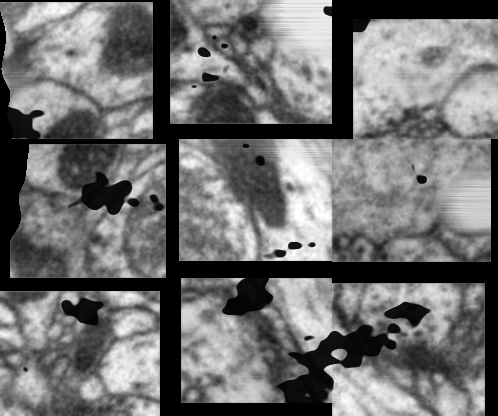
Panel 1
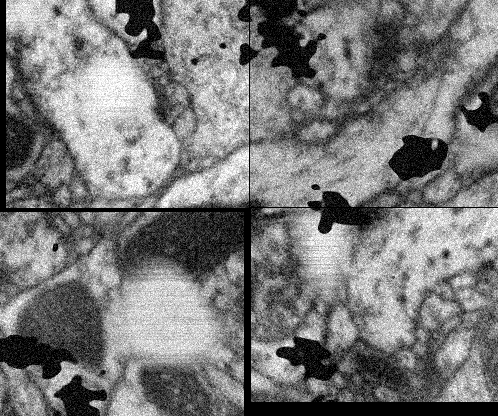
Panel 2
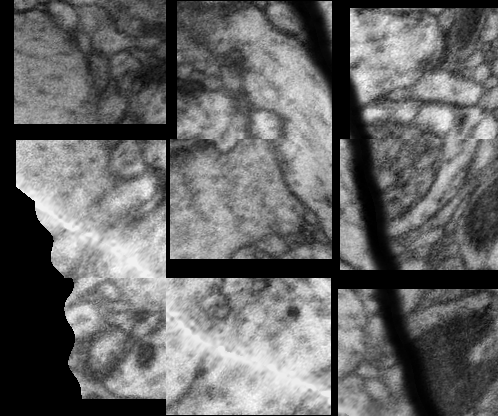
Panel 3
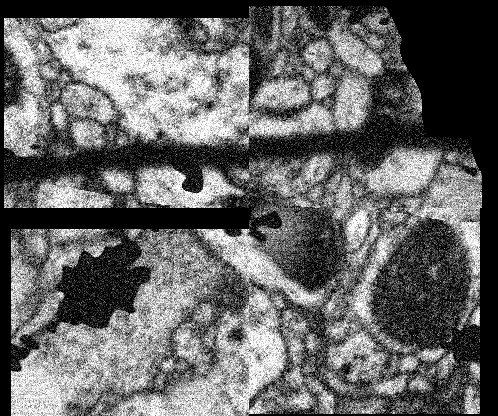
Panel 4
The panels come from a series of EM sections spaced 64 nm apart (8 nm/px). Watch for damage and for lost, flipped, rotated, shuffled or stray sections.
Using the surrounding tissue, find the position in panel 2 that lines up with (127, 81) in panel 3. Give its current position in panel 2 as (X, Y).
(379, 14)

